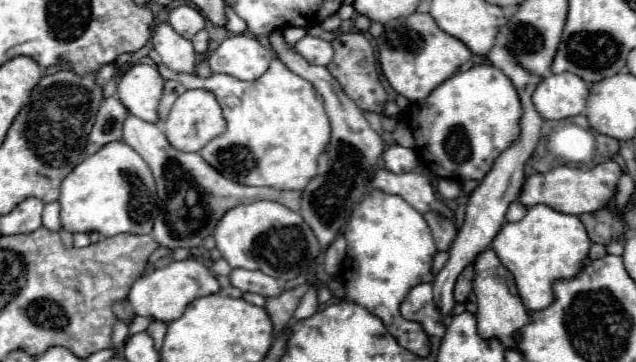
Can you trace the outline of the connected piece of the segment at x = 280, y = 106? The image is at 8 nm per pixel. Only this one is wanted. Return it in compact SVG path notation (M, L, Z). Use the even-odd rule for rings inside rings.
M275 58L275 60L271 62L271 68L269 68L261 78L257 78L257 80L253 80L253 82L243 82L243 80L237 80L237 78L233 78L233 76L229 76L229 74L213 74L213 76L209 76L209 78L199 78L199 76L195 76L195 74L179 74L179 72L173 72L173 70L167 70L167 74L169 74L169 76L165 76L165 78L171 78L171 80L181 82L185 88L209 88L209 90L217 96L217 102L221 104L223 116L225 116L225 120L227 120L227 130L225 130L223 136L213 138L213 140L201 150L201 156L203 156L213 168L217 168L217 172L221 172L225 178L237 180L239 184L245 184L245 186L271 186L271 188L277 188L277 190L303 190L305 184L317 174L317 158L319 158L321 152L327 148L329 136L331 136L329 118L327 118L327 114L325 114L325 110L323 110L321 98L315 94L313 84L307 82L307 80L303 80L301 76L293 74L291 70L287 70L285 64L281 64L281 60Z

